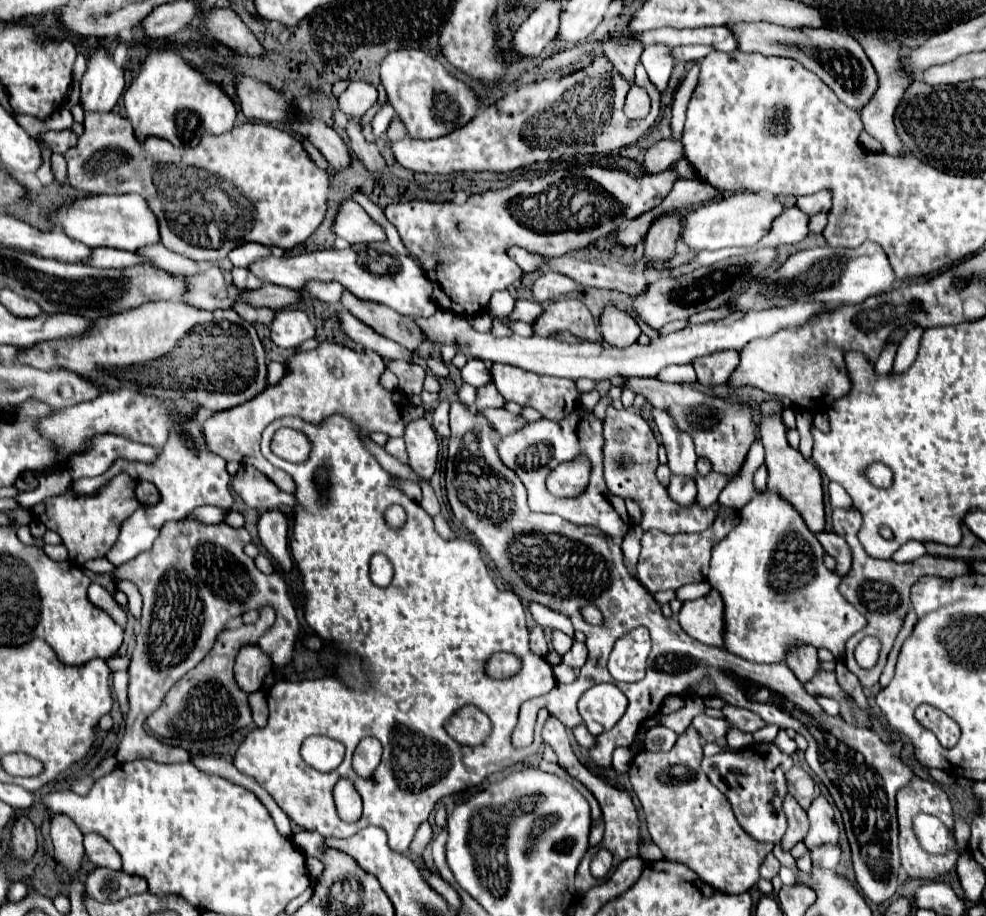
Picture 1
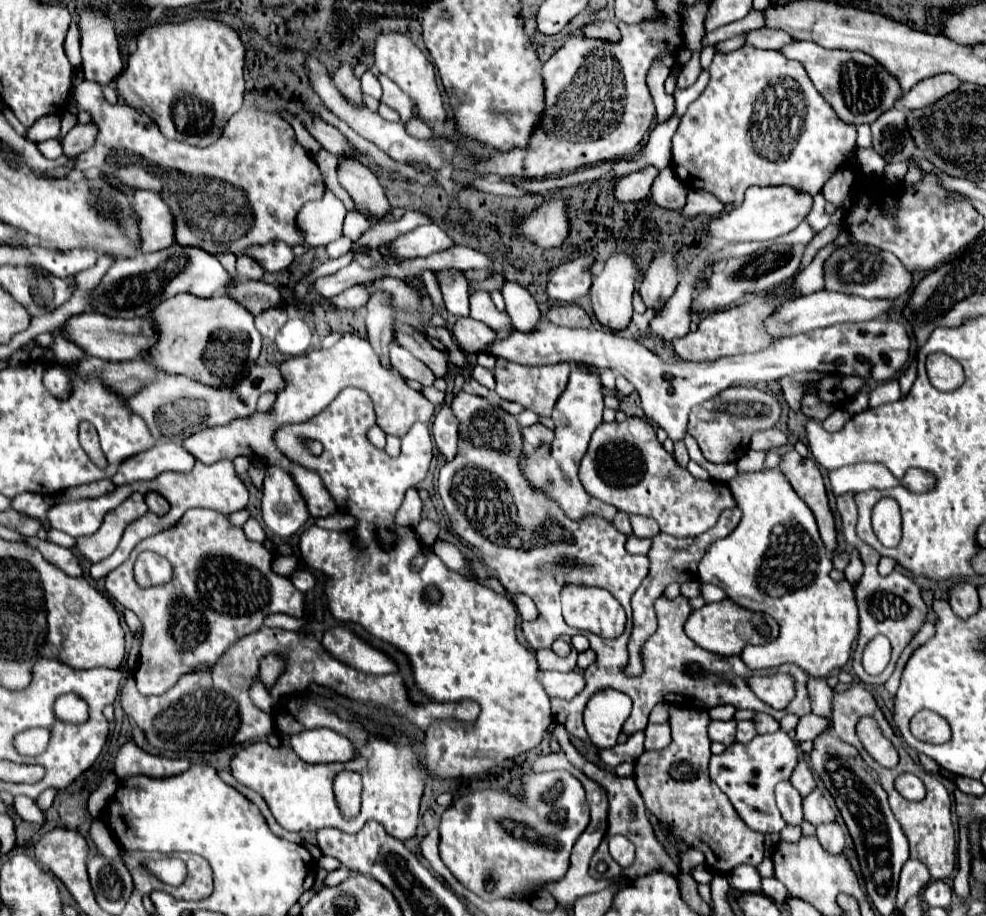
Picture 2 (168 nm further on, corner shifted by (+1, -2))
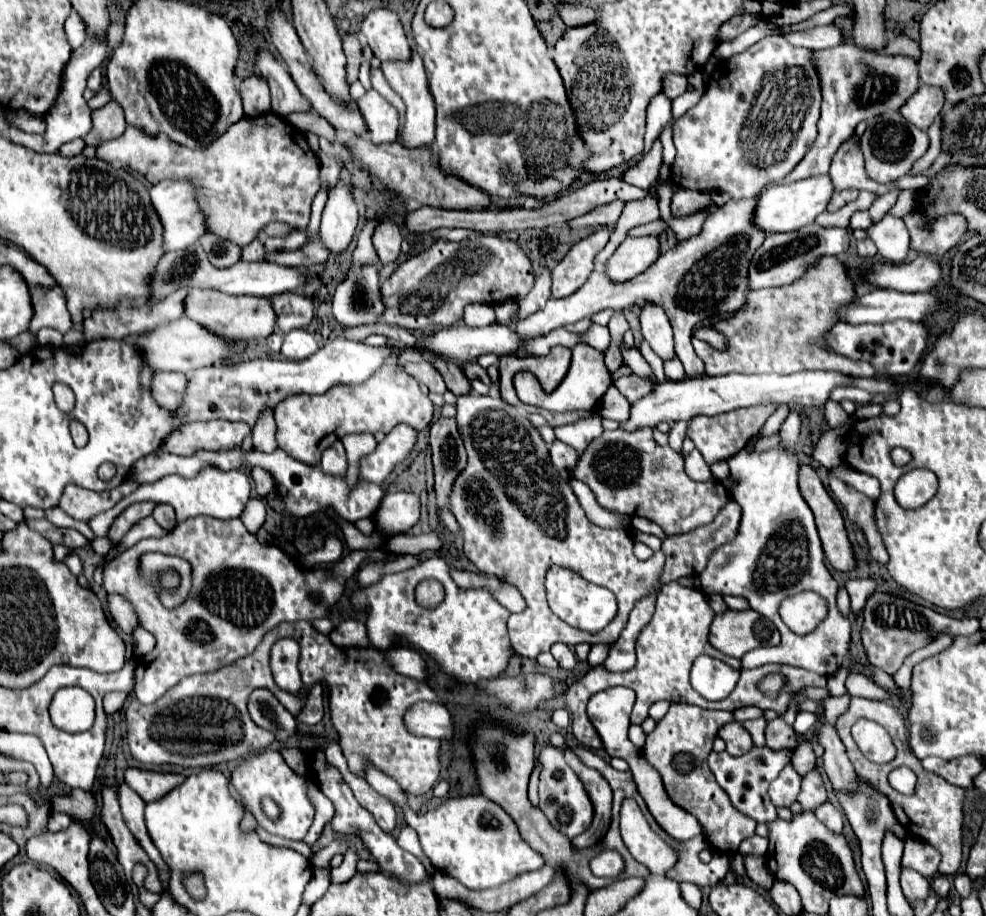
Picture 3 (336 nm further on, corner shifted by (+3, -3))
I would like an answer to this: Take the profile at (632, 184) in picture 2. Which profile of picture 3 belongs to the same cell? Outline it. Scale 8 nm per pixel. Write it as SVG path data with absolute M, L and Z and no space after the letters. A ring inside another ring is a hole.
M615 200L611 204L605 204L605 206L597 206L595 210L587 212L585 216L579 216L571 222L567 222L569 228L589 228L589 226L613 226L619 216L621 216L621 210L623 210L623 202L621 200Z

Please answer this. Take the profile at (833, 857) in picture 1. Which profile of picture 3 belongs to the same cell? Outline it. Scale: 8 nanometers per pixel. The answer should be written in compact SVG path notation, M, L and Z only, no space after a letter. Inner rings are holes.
M825 800L817 810L815 810L817 818L823 820L825 826L829 826L829 830L835 830L835 832L841 832L843 830L843 810L839 804L831 802L831 800Z

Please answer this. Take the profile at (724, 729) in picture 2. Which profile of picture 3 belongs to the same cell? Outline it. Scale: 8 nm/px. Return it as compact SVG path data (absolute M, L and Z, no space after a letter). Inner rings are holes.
M731 722L731 724L723 726L719 730L719 736L725 740L727 752L733 756L743 756L753 748L751 736L747 734L747 730L743 730L743 726L739 722Z

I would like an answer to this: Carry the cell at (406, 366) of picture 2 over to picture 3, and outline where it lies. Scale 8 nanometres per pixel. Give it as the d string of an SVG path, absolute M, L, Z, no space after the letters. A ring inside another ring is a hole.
M417 362L417 364L407 364L405 366L407 374L411 374L419 384L425 384L431 392L437 392L437 394L443 394L447 390L445 382L443 382L443 376L427 362Z

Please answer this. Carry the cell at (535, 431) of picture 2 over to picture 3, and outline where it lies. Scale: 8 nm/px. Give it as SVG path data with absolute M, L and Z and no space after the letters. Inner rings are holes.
M559 440L553 442L553 446L549 448L549 454L551 454L551 462L553 462L553 466L557 470L573 472L577 462L579 462L579 454L571 446L567 446L567 444L559 442Z

